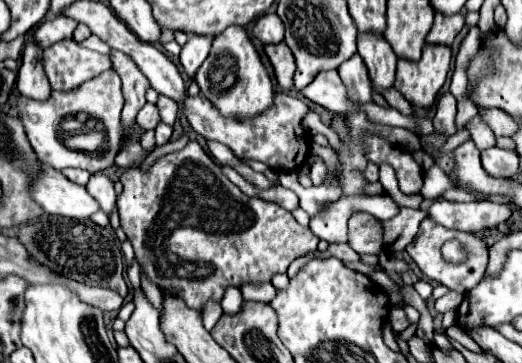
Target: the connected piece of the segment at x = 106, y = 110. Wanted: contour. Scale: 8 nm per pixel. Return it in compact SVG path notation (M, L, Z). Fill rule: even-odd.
M114 70L104 72L92 80L88 80L86 84L82 84L80 88L76 88L74 92L52 92L52 96L44 102L38 100L28 100L28 98L20 98L18 100L18 118L22 120L24 128L26 128L26 136L38 156L40 162L56 168L56 170L64 170L64 168L82 168L90 174L96 174L100 170L106 170L114 164L114 156L120 150L122 144L122 134L124 128L120 126L120 112L124 106L124 96L122 96L122 82L120 76L116 76ZM76 114L88 114L90 118L96 118L104 124L104 134L106 134L106 150L102 152L82 152L82 150L70 150L66 148L60 138L58 138L58 130L60 130L60 122L66 116L76 116Z

